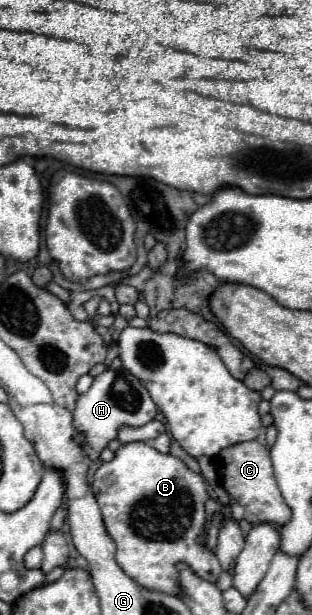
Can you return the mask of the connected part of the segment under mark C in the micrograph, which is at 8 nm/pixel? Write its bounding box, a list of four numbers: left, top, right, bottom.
[213,441,291,525]

